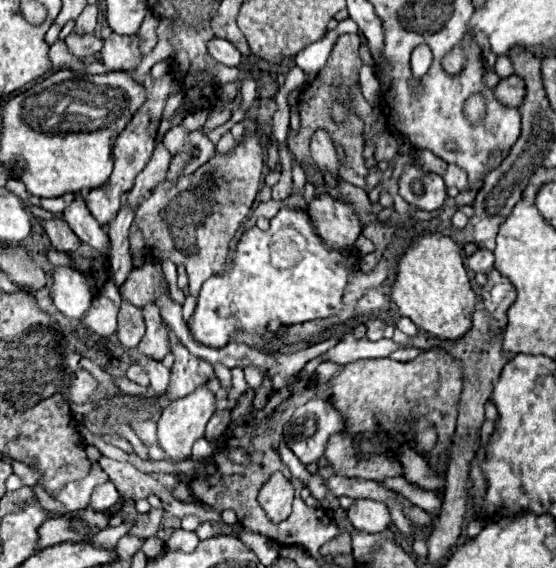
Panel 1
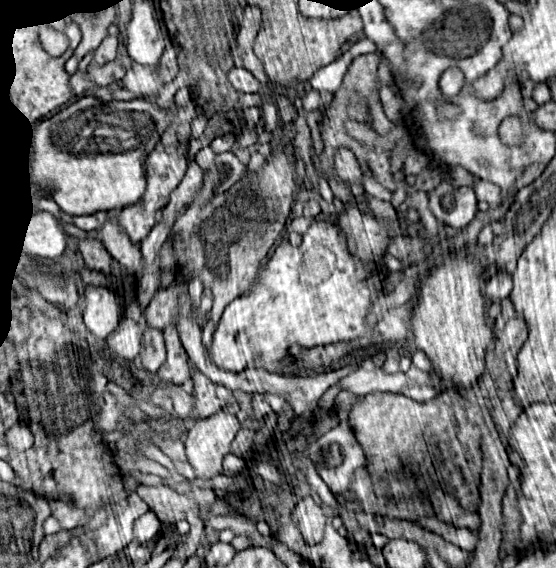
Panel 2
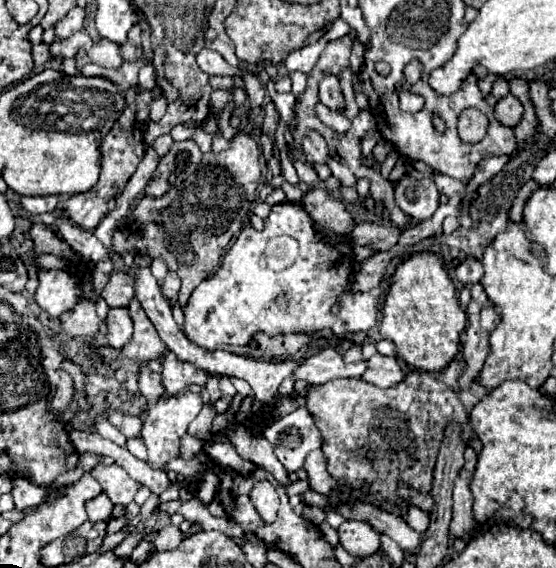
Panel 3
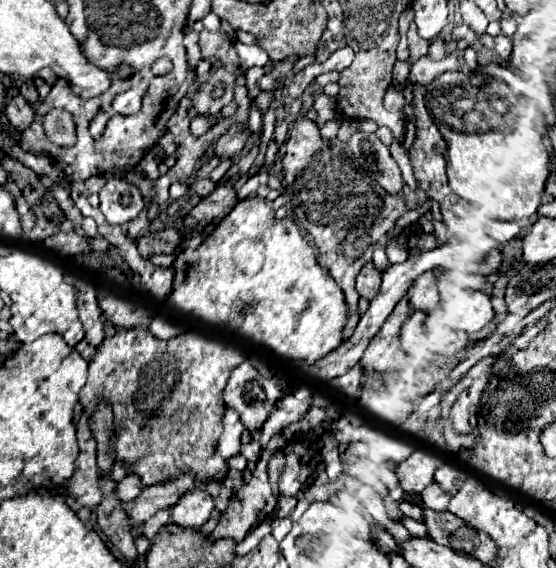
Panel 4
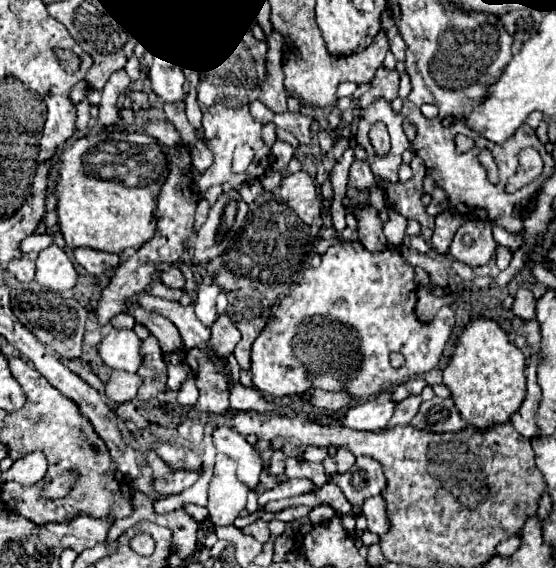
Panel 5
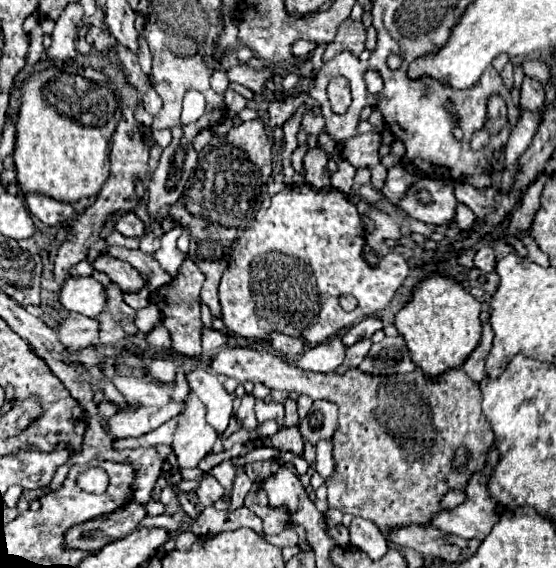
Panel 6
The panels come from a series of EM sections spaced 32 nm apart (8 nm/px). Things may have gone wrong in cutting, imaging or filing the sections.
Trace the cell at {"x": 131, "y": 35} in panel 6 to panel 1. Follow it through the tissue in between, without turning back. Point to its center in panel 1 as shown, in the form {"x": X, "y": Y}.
{"x": 127, "y": 8}

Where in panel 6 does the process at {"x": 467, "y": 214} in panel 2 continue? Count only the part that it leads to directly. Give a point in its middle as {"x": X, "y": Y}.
{"x": 429, "y": 204}

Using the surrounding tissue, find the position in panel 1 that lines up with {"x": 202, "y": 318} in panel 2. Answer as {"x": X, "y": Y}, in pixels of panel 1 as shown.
{"x": 181, "y": 294}

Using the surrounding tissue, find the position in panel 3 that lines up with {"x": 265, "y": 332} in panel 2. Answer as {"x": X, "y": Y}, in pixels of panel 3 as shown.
{"x": 233, "y": 314}

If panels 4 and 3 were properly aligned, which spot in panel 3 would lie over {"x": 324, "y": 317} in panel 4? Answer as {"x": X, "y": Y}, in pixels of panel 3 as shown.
{"x": 206, "y": 313}

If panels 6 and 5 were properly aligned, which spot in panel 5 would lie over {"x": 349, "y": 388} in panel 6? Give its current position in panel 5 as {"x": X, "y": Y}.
{"x": 396, "y": 446}

